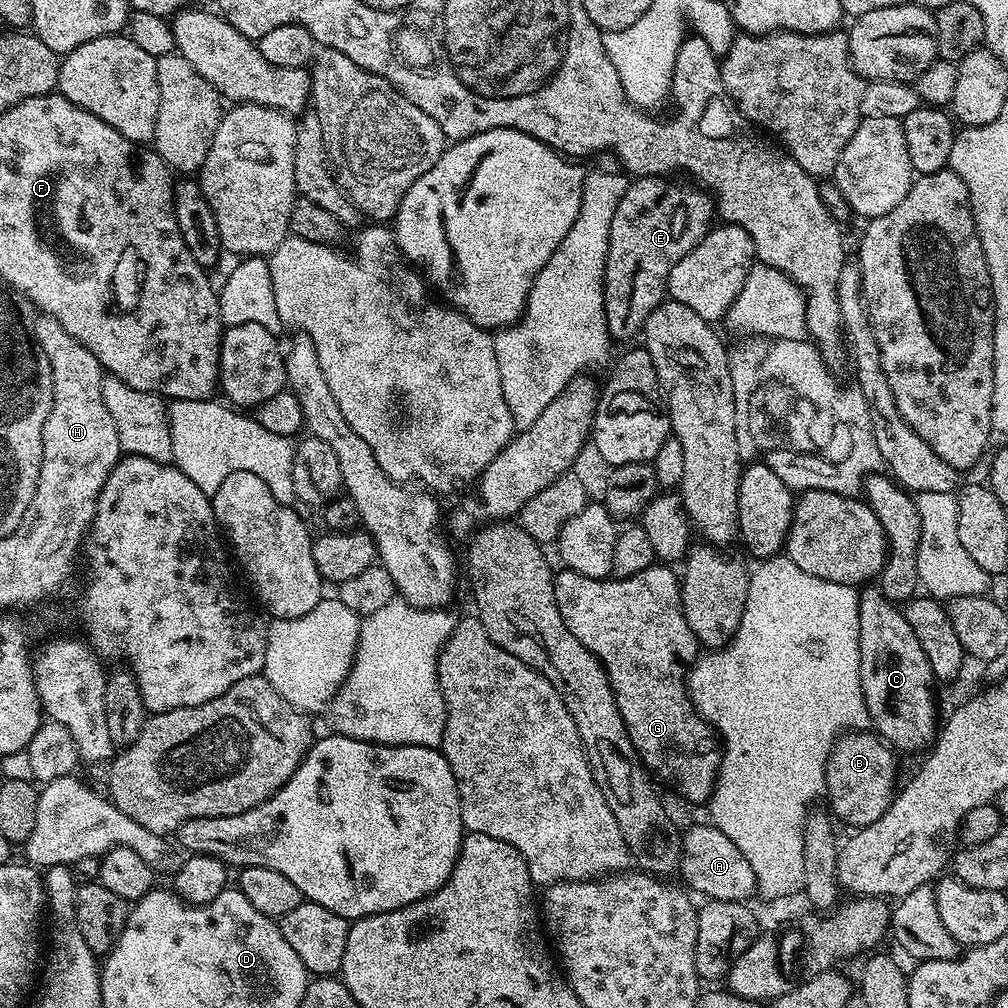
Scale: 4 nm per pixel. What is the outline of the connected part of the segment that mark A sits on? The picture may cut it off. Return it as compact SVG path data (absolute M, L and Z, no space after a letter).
M711 822L696 824L689 832L683 833L678 872L684 875L683 883L693 893L701 892L704 898L722 902L748 902L751 896L757 895L756 875L754 870L750 870L750 862L746 862L742 850L738 850L738 846L734 846L734 842L730 842L730 838L726 838L726 834L722 834L722 830L718 830Z

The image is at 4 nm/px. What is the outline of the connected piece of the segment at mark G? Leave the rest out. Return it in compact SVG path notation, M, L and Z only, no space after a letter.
M653 566L633 576L599 580L586 578L586 574L578 574L573 568L564 568L553 578L554 596L567 630L604 665L622 722L626 722L630 742L644 767L649 773L660 775L682 799L704 806L712 799L716 776L720 773L722 741L715 728L700 717L688 696L686 666L696 663L698 643L683 613L681 577L672 571L668 566Z

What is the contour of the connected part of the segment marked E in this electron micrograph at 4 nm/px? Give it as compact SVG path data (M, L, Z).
M641 176L633 179L629 183L628 189L622 196L622 200L618 202L617 210L614 213L613 222L610 223L609 234L609 252L605 260L604 270L604 296L605 296L605 316L606 326L608 327L608 335L613 341L616 340L632 340L641 335L644 331L644 323L646 318L650 316L652 311L660 304L664 303L668 290L668 275L670 270L674 270L674 266L678 266L678 262L682 262L682 258L686 258L686 254L690 254L690 250L694 250L694 246L698 246L698 242L702 242L702 238L710 231L714 224L714 201L705 189L697 186L695 183L679 184L679 179L665 178L662 176Z

